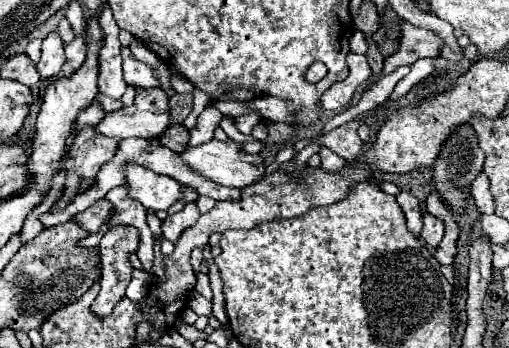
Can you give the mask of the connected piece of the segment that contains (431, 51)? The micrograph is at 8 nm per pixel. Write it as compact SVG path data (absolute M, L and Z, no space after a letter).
M408 22L400 24L400 32L402 32L400 48L390 58L386 58L380 78L394 72L398 66L406 66L406 64L410 66L420 58L438 58L440 56L444 40L438 34L434 34L426 28L412 26Z

